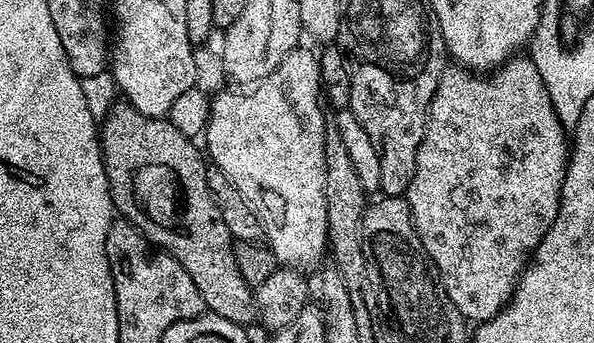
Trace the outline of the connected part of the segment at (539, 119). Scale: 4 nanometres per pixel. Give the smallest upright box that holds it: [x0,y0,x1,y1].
[405,55,568,323]

